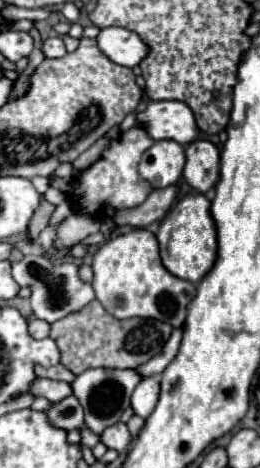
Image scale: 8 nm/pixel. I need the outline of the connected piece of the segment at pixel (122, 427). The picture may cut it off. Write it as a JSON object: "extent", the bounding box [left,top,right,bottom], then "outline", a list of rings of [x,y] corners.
{"extent":[101,422,131,452],"outline":[[[117,422],[115,426],[109,426],[103,434],[101,434],[101,442],[107,446],[107,448],[113,448],[117,452],[125,450],[131,442],[131,434],[127,430],[127,424],[125,422]]]}

